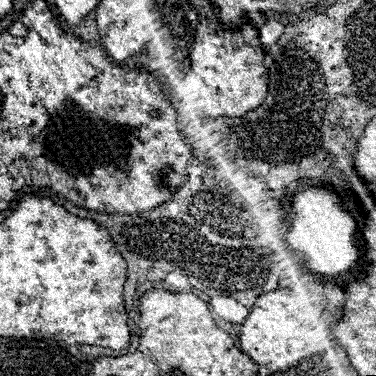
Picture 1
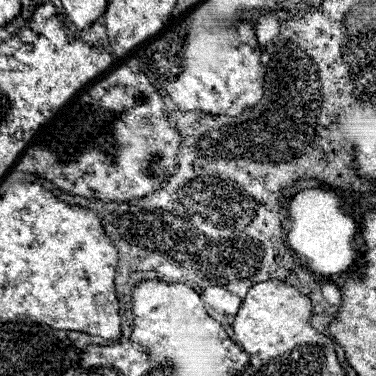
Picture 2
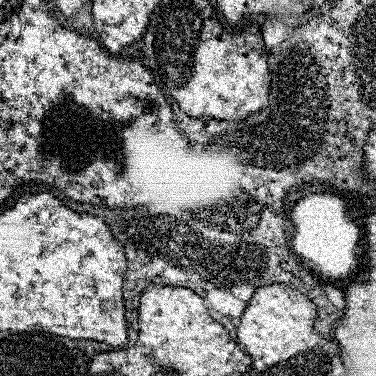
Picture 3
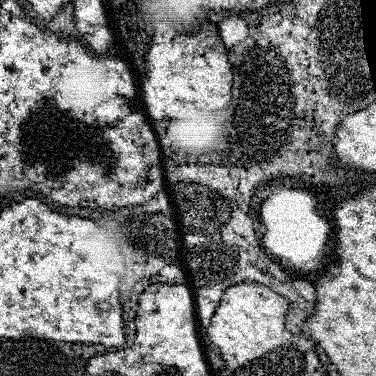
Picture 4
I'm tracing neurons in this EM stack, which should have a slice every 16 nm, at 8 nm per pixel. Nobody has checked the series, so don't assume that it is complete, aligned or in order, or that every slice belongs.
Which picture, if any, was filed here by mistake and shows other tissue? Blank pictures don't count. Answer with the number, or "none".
none

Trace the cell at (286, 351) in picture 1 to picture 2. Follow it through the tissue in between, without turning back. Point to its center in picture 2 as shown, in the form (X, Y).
(299, 371)

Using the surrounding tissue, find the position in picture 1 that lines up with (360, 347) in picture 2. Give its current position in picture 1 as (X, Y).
(362, 347)

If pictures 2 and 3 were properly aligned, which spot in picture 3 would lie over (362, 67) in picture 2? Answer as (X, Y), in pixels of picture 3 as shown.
(370, 74)

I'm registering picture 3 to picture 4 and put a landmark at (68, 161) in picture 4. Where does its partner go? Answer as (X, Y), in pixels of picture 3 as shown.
(85, 157)

